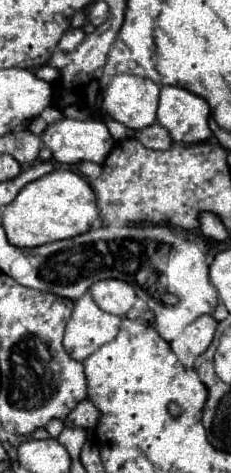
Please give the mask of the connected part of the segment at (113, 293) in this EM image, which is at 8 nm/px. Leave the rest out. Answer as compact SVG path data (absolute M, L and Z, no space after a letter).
M105 279L105 281L95 283L91 287L91 295L103 311L119 315L119 317L127 315L127 311L137 301L133 287L125 281L119 281L119 279Z

